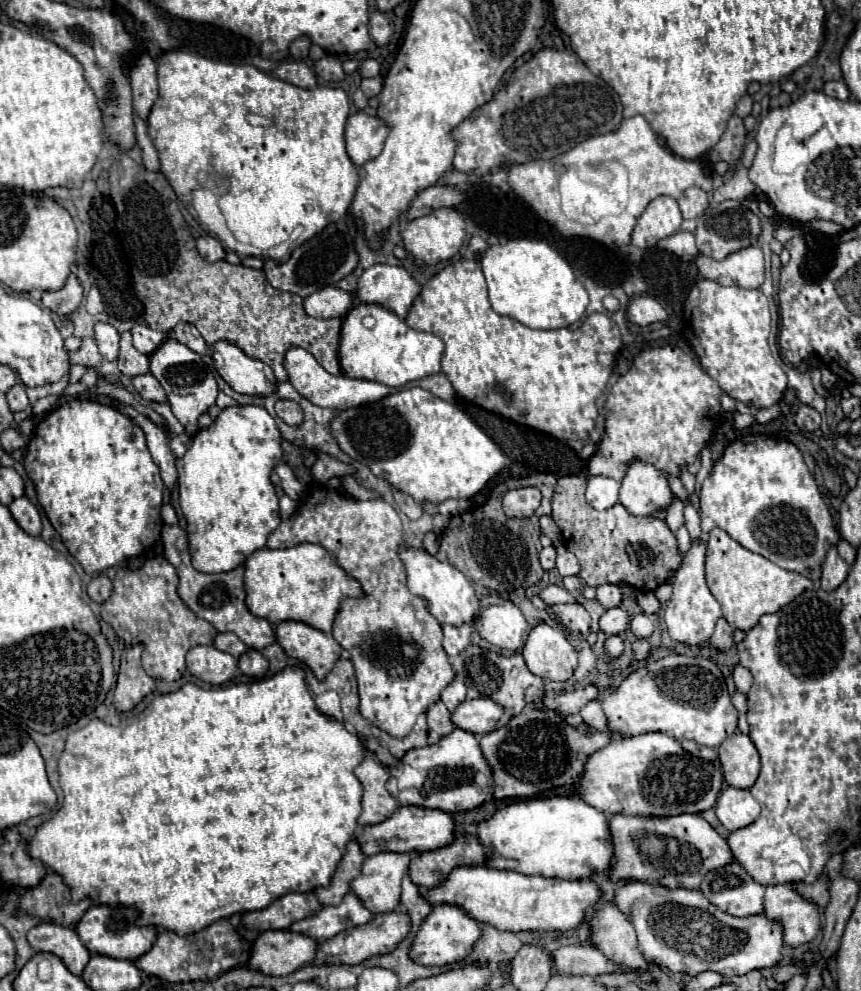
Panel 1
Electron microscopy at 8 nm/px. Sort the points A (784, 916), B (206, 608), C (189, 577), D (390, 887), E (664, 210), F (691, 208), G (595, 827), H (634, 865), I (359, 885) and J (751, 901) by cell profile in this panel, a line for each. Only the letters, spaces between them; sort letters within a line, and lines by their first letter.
A
B C
D I
E
F
G
H
J

